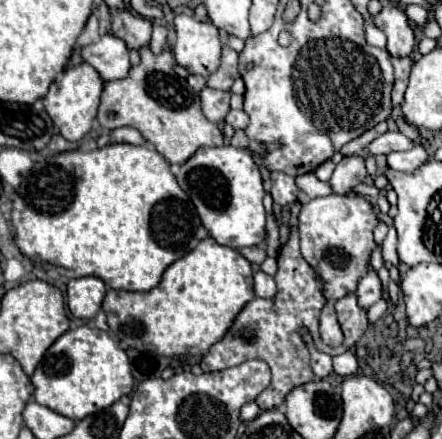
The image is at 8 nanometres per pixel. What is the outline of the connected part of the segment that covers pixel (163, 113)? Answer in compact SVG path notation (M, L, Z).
M148 46L142 48L142 62L130 68L124 80L104 84L98 108L102 128L114 130L122 126L136 128L170 164L182 164L202 146L222 146L222 130L212 124L200 108L200 96L172 68L172 54L166 50L154 54Z

